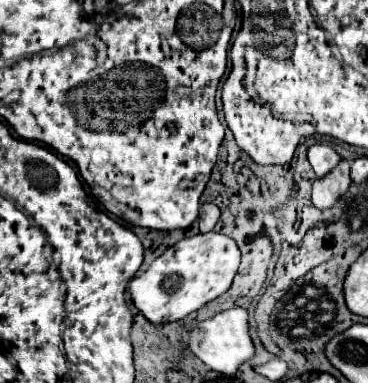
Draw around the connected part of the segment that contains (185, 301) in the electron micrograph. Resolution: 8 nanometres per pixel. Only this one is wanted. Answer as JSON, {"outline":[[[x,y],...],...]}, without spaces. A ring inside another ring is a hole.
{"outline":[[[204,233],[194,235],[190,239],[182,239],[164,251],[144,273],[136,275],[130,285],[130,297],[134,307],[150,321],[150,323],[170,323],[180,321],[186,315],[198,311],[208,301],[220,297],[232,285],[232,279],[240,265],[240,249],[238,245],[220,233]]]}

